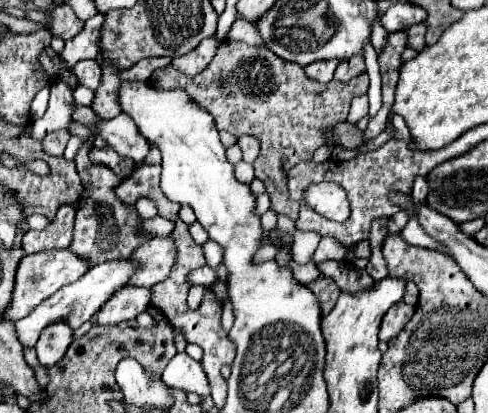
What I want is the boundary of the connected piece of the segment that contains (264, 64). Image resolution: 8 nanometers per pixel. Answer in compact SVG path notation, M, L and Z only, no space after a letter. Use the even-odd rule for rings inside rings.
M235 40L223 42L213 62L197 76L185 76L173 66L165 66L155 70L149 82L165 90L181 86L213 114L219 130L227 130L237 138L245 134L259 138L261 152L253 162L255 178L263 180L271 208L291 220L299 216L299 204L287 196L287 170L301 160L313 158L313 152L323 146L323 128L347 120L351 98L369 90L369 76L355 76L351 82L332 80L321 84L309 78L303 66L281 60L269 48Z

